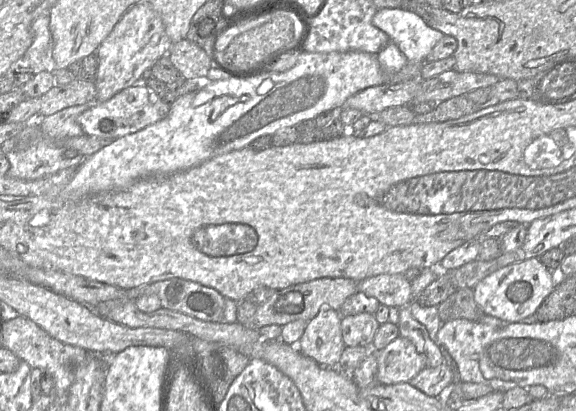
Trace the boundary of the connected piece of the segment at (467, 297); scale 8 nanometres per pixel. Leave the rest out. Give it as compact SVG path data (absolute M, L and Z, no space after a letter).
M457 288L438 306L438 315L442 323L454 319L467 319L481 322L485 315L474 299L472 288Z

